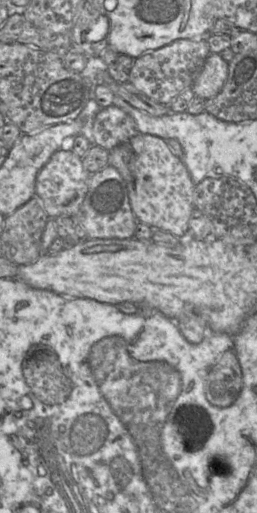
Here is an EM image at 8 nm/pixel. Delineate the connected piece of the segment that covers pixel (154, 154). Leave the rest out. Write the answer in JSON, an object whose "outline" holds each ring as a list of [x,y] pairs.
{"outline":[[[139,133],[108,152],[108,165],[115,167],[124,179],[136,219],[178,238],[183,236],[189,230],[189,219],[195,209],[196,185],[182,159],[173,153],[166,140]]]}

